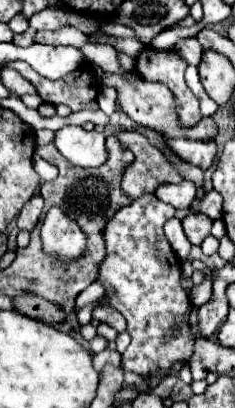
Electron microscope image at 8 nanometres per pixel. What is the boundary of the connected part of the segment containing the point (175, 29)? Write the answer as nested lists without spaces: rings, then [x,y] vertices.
[[[198,22],[198,24],[194,24],[194,26],[180,26],[180,24],[178,24],[178,26],[172,26],[172,28],[160,32],[160,34],[154,38],[152,44],[150,44],[150,48],[154,48],[154,50],[170,50],[170,48],[174,48],[180,40],[196,36],[202,28],[204,28],[202,22]]]

